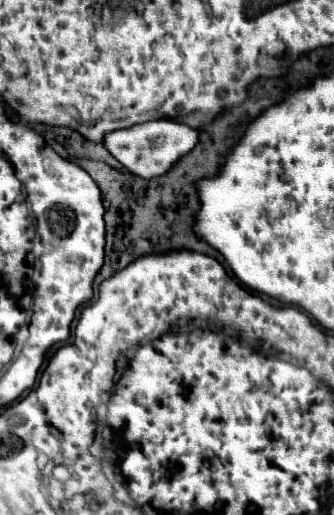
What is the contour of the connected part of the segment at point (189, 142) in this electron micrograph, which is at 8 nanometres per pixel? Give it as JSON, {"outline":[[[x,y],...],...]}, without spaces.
{"outline":[[[151,120],[147,124],[135,124],[135,128],[109,132],[103,144],[129,172],[141,178],[153,178],[165,174],[179,156],[187,154],[197,144],[197,130],[173,120]]]}

